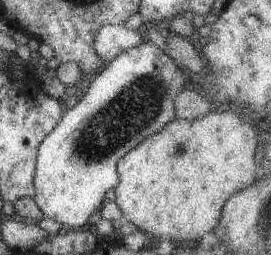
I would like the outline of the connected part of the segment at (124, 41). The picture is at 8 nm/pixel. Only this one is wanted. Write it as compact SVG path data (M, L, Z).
M105 24L96 31L92 48L102 63L107 63L118 53L143 41L146 41L146 38L138 31L130 31L122 24Z

